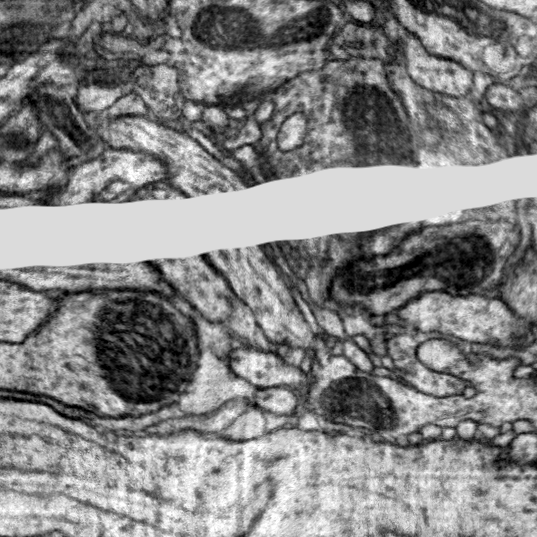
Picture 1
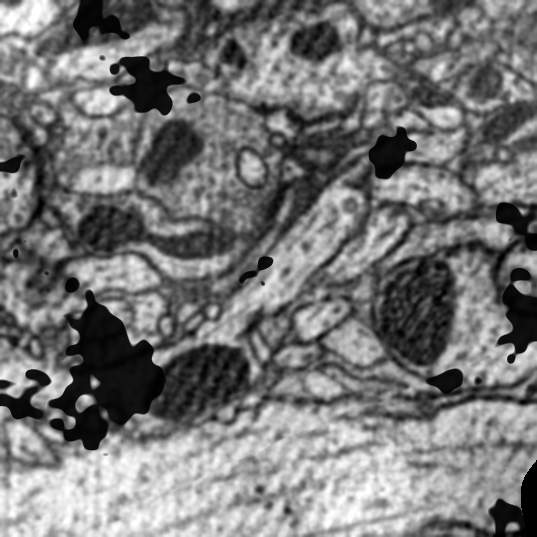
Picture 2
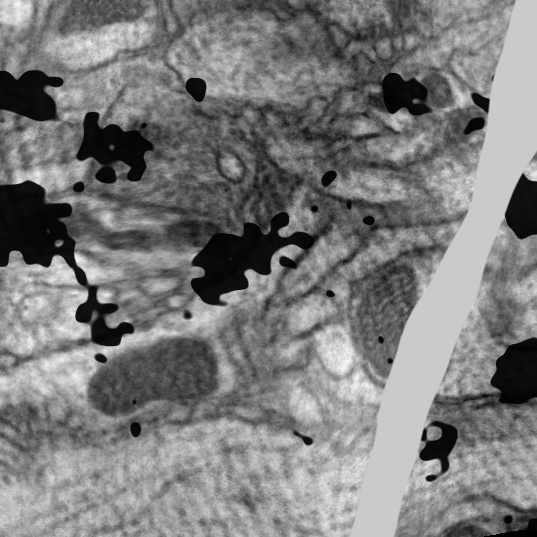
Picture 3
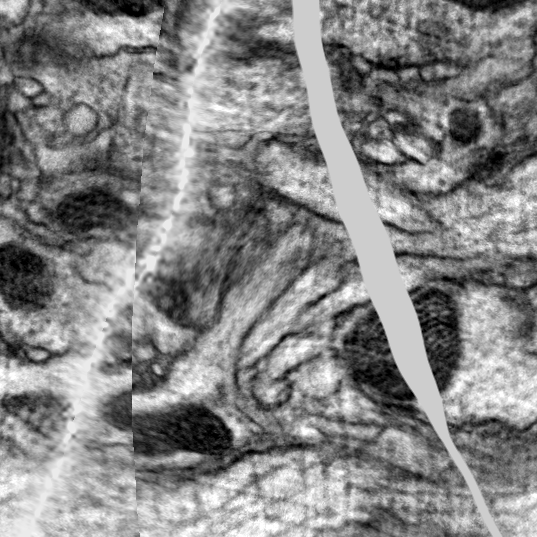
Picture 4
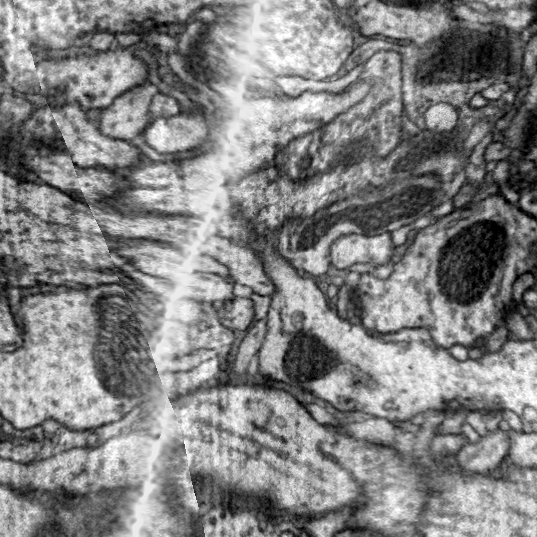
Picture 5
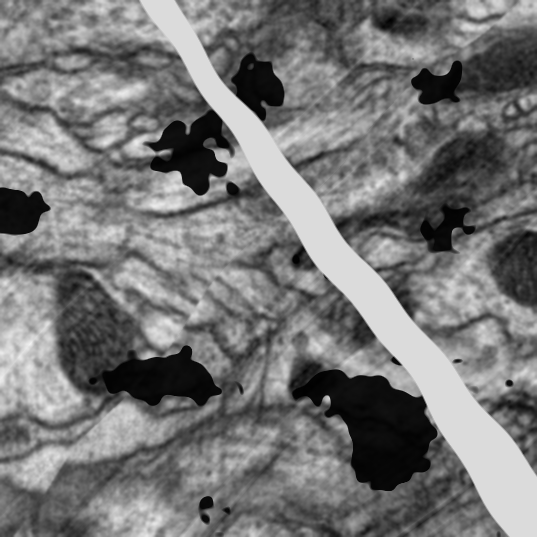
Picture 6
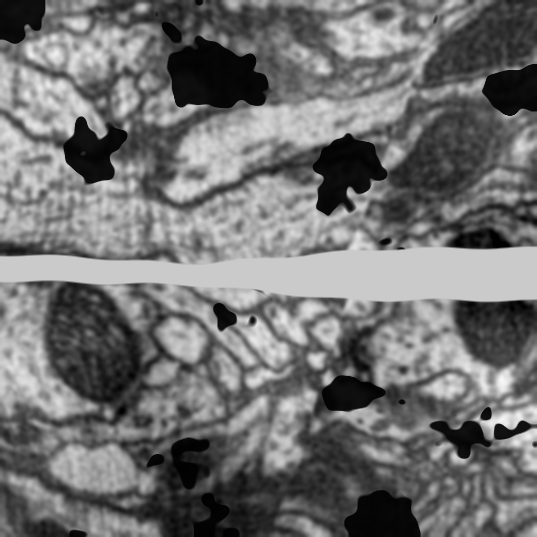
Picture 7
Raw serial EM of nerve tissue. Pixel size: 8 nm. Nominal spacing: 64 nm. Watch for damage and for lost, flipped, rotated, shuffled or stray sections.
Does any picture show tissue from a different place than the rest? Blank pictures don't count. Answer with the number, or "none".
none

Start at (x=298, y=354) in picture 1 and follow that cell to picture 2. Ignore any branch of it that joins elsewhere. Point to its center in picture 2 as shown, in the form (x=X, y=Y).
(x=272, y=329)

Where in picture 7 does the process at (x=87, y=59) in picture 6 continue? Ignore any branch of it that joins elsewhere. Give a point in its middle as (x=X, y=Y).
(x=80, y=24)

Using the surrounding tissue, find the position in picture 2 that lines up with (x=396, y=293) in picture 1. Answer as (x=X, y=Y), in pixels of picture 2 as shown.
(x=156, y=255)

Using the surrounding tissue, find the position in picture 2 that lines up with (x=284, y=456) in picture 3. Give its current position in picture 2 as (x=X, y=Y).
(x=289, y=449)

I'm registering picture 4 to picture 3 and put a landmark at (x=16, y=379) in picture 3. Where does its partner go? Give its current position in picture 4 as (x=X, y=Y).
(x=44, y=370)

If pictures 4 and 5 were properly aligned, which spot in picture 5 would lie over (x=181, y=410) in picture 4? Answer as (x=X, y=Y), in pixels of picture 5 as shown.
(x=321, y=332)

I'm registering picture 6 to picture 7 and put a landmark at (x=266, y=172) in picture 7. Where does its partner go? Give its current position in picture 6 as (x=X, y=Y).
(x=248, y=194)

